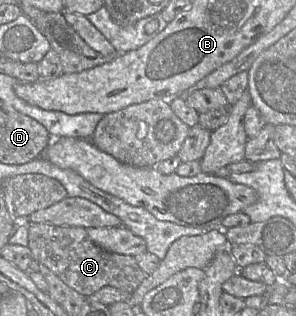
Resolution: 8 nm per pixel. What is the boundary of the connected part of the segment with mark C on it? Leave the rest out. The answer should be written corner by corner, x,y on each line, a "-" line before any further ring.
31,222
28,227
28,247
33,259
85,297
105,286
132,294
147,276
133,256
105,251
90,239
86,229
82,227
61,227
45,222

